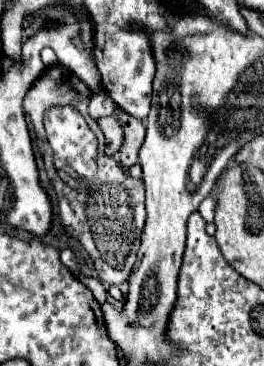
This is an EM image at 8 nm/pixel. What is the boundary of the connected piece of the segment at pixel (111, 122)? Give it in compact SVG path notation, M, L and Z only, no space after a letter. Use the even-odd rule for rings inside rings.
M107 116L107 118L99 118L99 128L103 130L105 134L105 152L109 156L117 154L117 150L121 150L121 144L123 144L123 128L119 124L119 120L115 116Z

